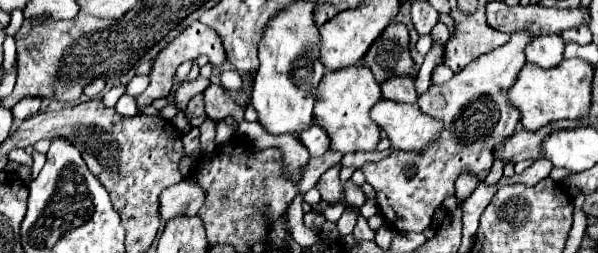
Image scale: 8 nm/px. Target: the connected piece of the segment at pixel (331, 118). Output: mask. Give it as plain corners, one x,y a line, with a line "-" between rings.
351,66
335,72
327,72
317,86
317,108
315,108
315,120
321,128
327,130
331,138
331,150
337,150
341,154
349,152
373,152
381,140
377,124
373,124
369,112
371,108
383,98
381,86
375,82
373,74
365,66

